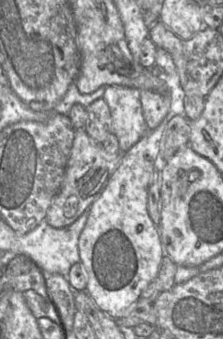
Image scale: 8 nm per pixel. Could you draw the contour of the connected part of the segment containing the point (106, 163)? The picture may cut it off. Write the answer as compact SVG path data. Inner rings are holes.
M75 129L61 187L47 210L45 221L54 228L64 228L74 223L105 189L109 178L119 166L123 153L109 154L101 144L94 142L85 129Z

